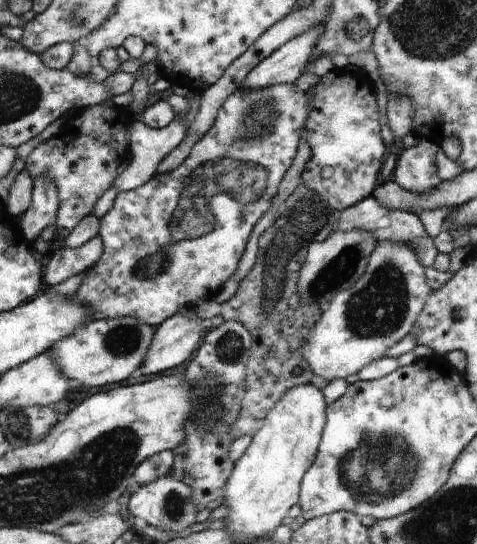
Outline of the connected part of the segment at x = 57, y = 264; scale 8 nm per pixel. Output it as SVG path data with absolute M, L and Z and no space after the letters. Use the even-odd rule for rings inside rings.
M94 237L84 246L69 249L64 245L54 247L54 255L46 267L47 287L58 286L70 277L84 274L93 267L102 256L103 244L99 237Z

